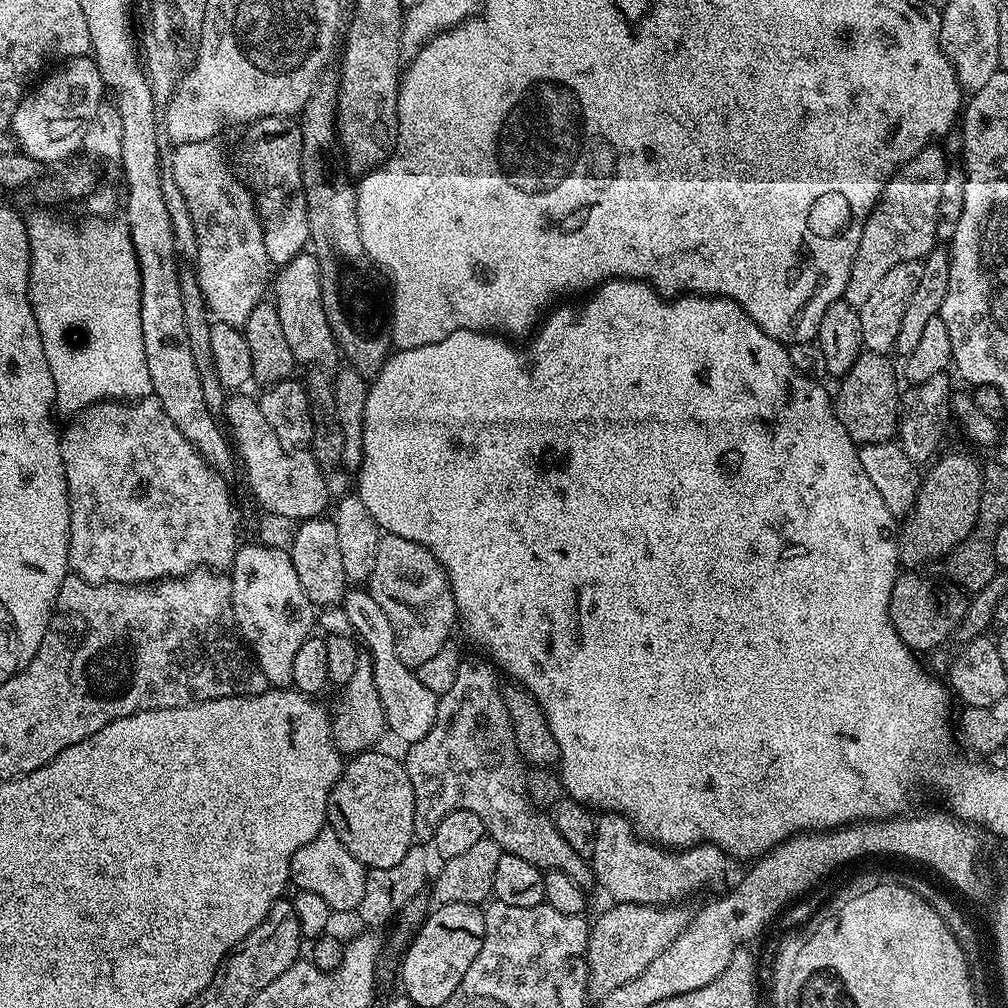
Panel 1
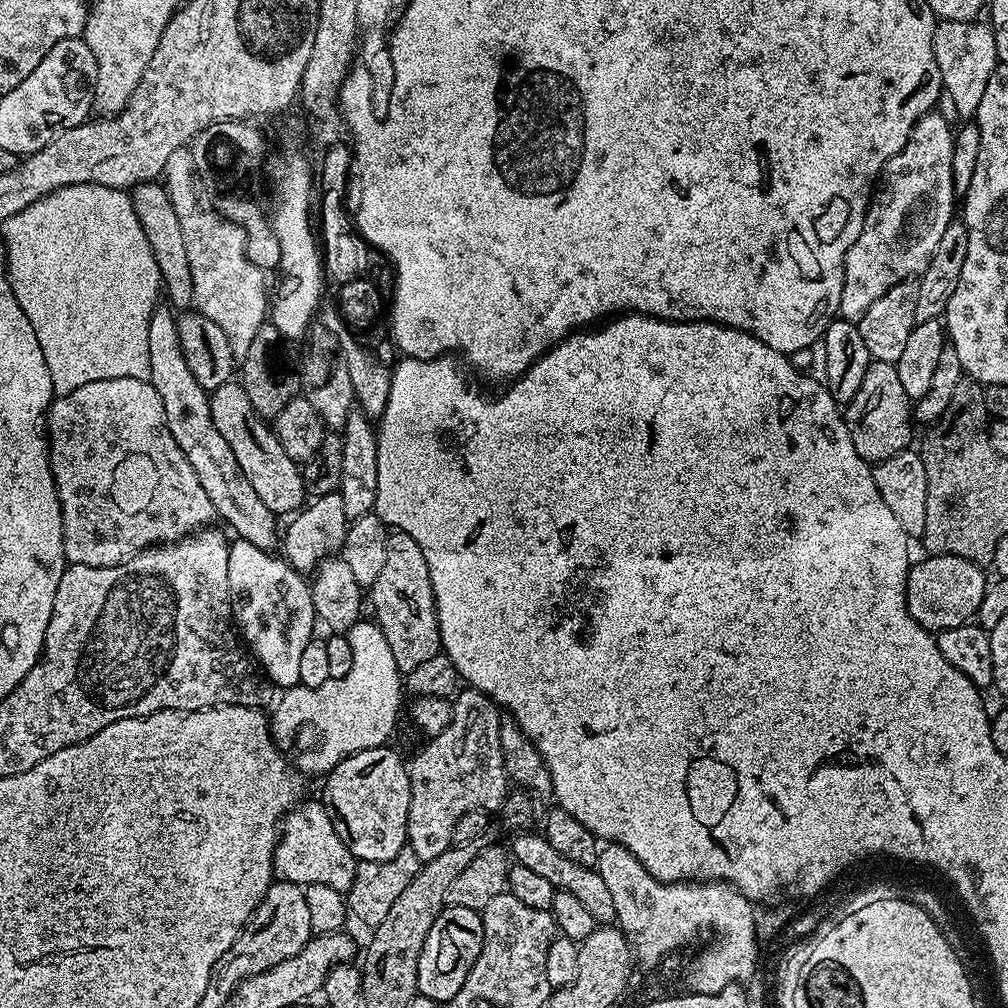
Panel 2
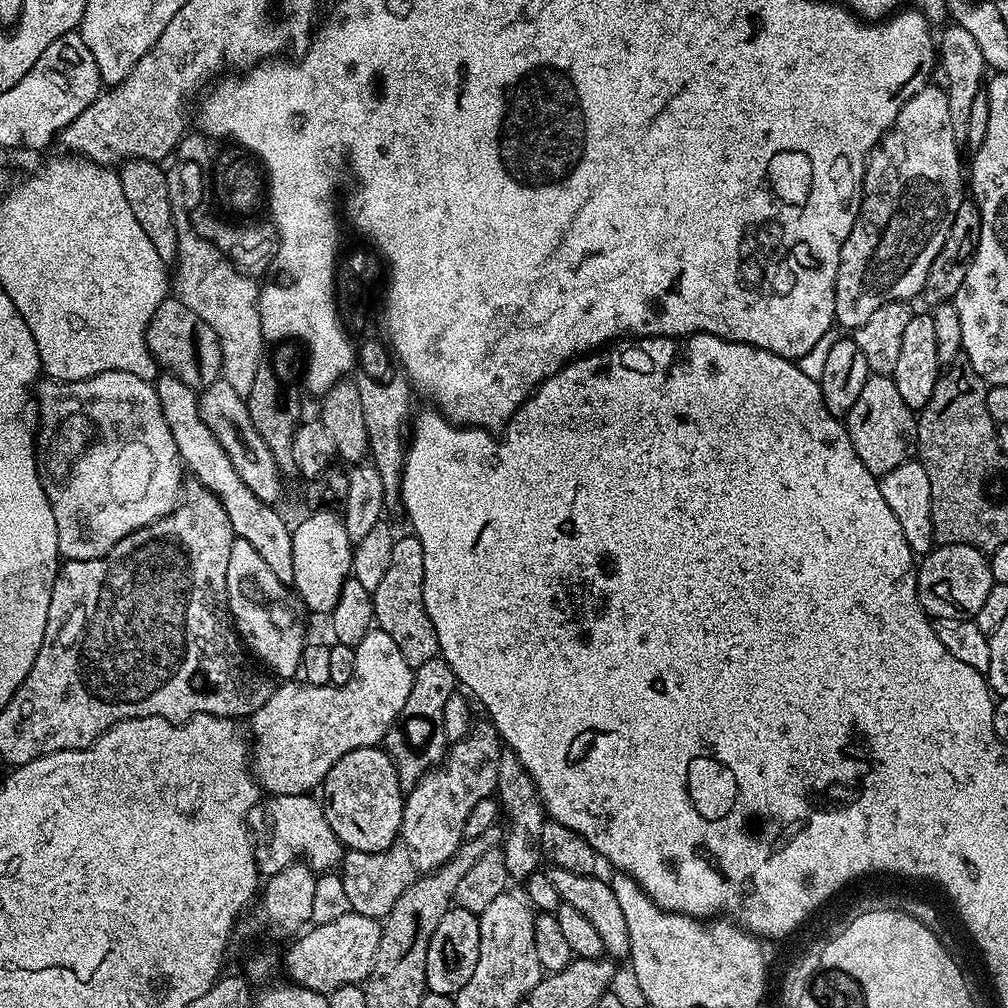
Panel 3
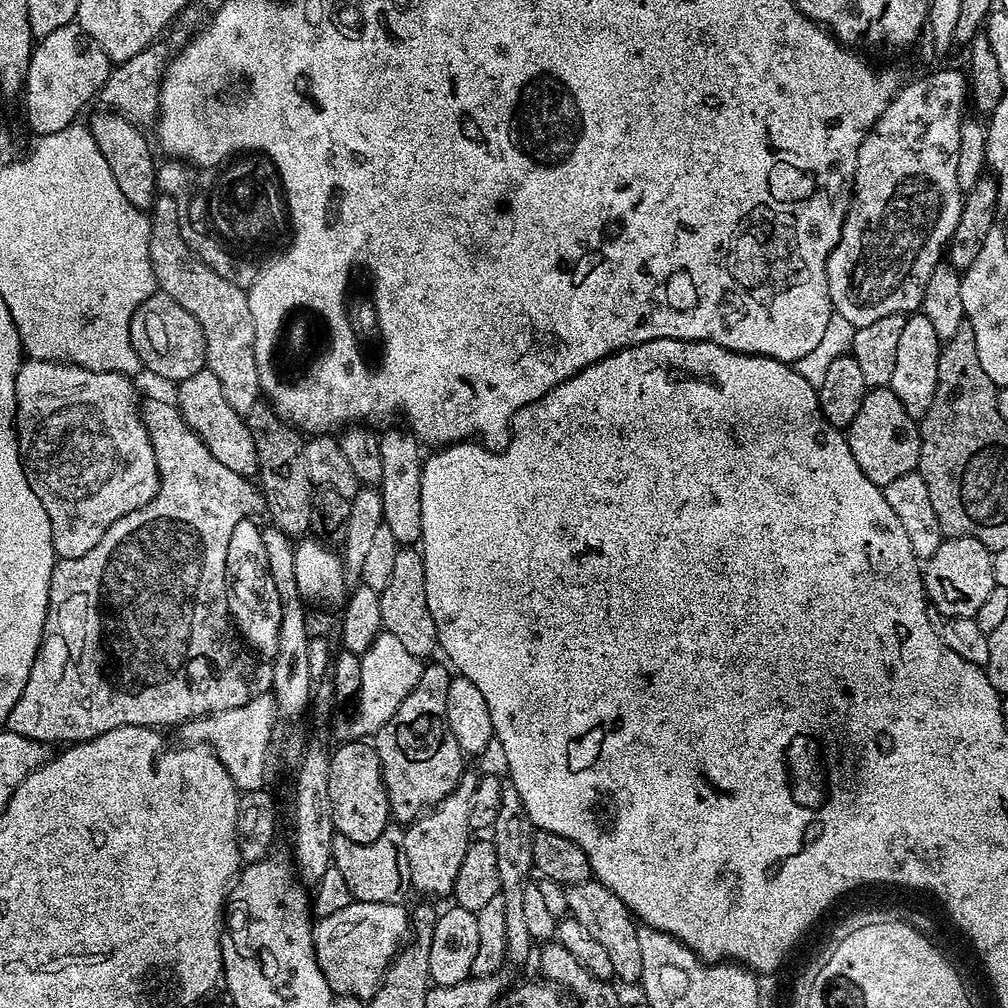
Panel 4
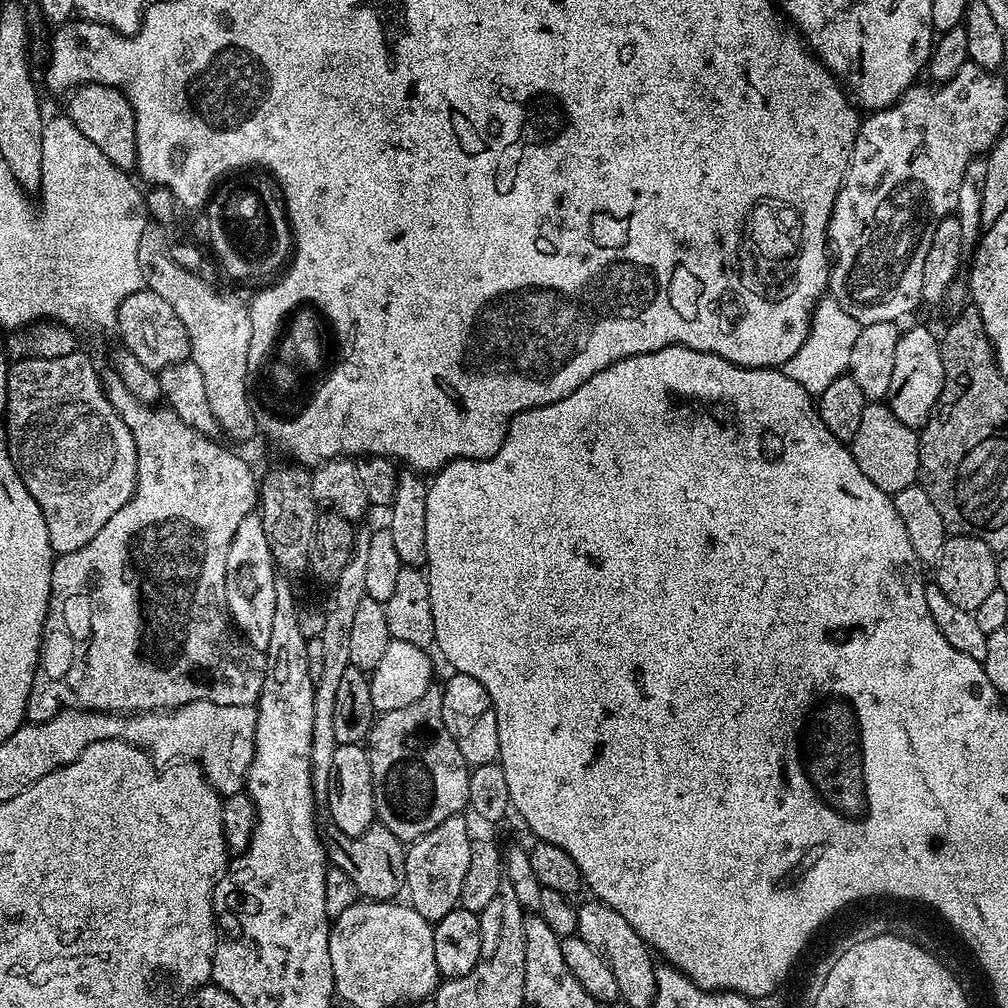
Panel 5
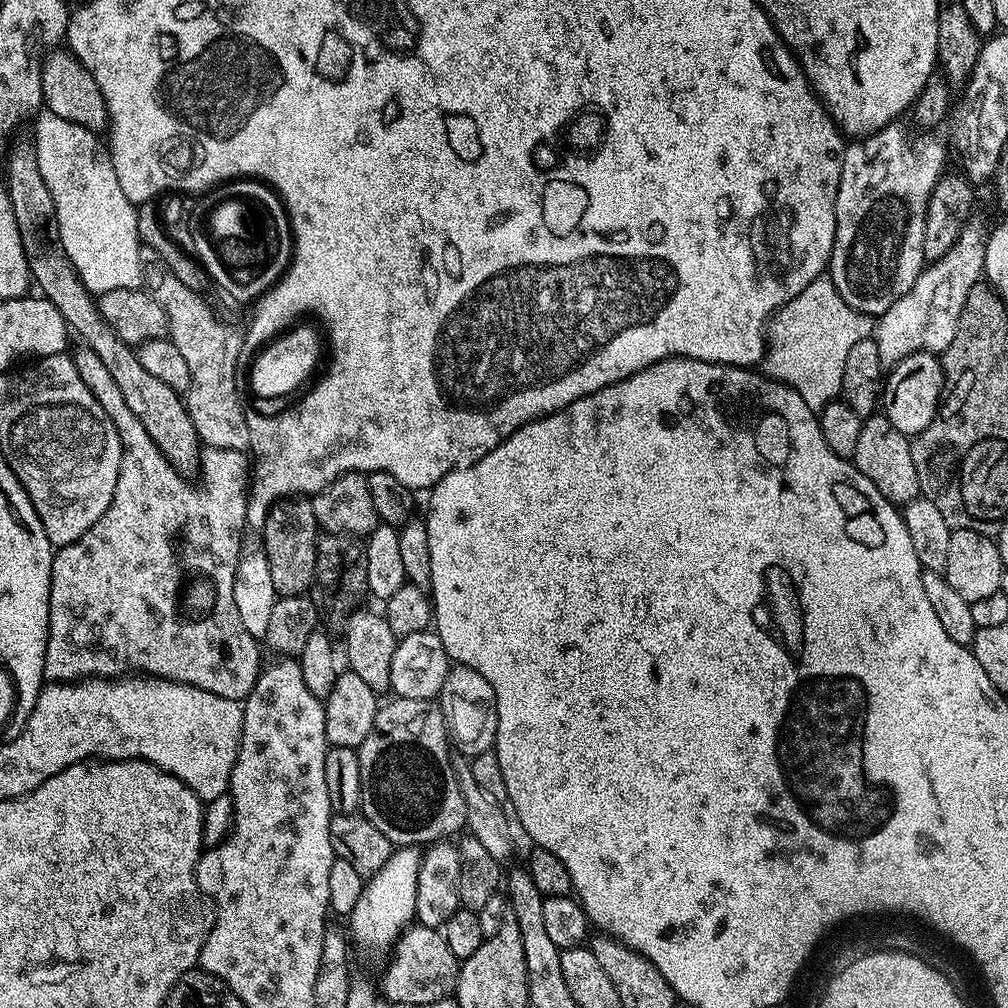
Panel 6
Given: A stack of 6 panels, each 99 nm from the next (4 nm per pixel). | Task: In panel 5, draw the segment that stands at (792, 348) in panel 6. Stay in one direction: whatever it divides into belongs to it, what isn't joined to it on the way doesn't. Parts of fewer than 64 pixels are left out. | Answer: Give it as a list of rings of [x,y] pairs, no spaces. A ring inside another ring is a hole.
[[[831,298],[816,301],[810,317],[808,336],[789,360],[782,365],[783,371],[794,377],[809,394],[819,394],[834,382],[834,378],[845,375],[850,362],[850,350],[854,350],[854,341],[858,339],[861,325],[838,302]]]

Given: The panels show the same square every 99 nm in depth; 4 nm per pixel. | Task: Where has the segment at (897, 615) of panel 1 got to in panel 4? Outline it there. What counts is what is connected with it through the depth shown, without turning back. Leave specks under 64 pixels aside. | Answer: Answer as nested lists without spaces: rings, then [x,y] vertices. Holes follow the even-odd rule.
[[[950,536],[934,550],[934,554],[923,565],[924,591],[931,607],[945,617],[975,617],[978,606],[997,586],[992,569],[992,552],[989,545],[969,536]]]

